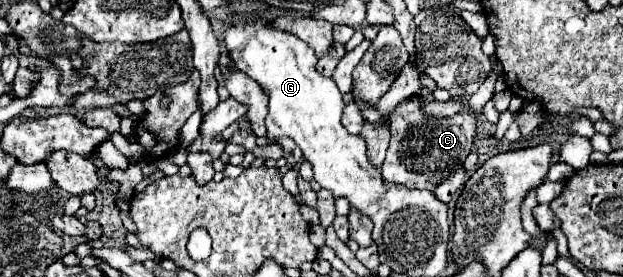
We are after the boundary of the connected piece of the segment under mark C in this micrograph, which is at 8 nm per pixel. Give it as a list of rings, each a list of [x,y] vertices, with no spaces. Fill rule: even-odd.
[[[417,96],[395,108],[395,112],[389,116],[389,126],[391,142],[381,168],[383,178],[407,188],[435,190],[447,176],[463,166],[477,136],[477,116],[473,112],[459,112],[451,118],[423,116]]]

